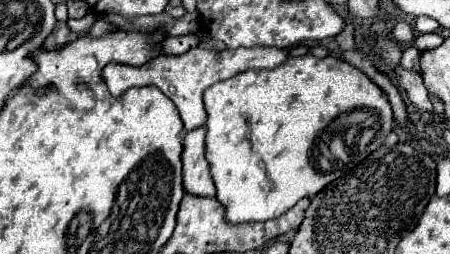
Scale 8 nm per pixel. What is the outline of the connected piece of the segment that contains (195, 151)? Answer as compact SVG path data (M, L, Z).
M205 128L185 134L183 140L183 186L193 196L215 196L209 162L205 160Z

